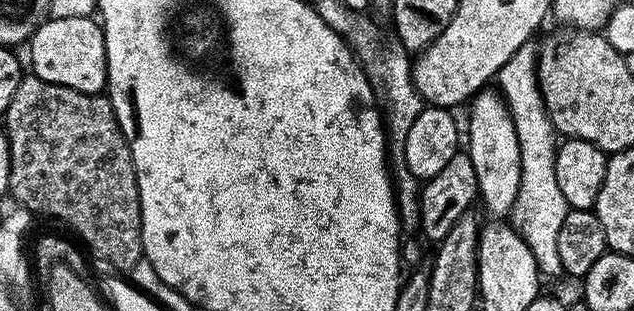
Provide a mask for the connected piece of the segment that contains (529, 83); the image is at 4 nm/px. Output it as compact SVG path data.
M536 43L519 46L519 50L515 50L515 54L511 54L509 61L497 71L495 84L515 122L515 134L519 138L521 151L521 185L511 216L519 225L519 231L527 246L531 246L538 268L549 277L561 272L559 230L563 226L563 218L567 218L571 209L567 198L563 198L563 193L559 190L559 182L555 182L559 134L554 130L547 114L541 84L537 81L538 55L539 48Z

